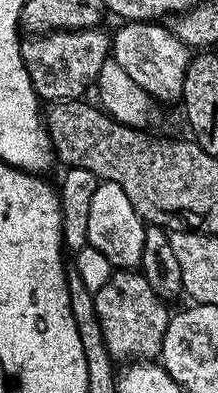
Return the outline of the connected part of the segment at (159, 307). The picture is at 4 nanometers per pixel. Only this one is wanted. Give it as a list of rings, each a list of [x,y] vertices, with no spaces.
[[[119,269],[94,294],[101,333],[112,360],[151,361],[162,352],[169,318],[168,304],[149,287],[149,282],[135,269]]]

